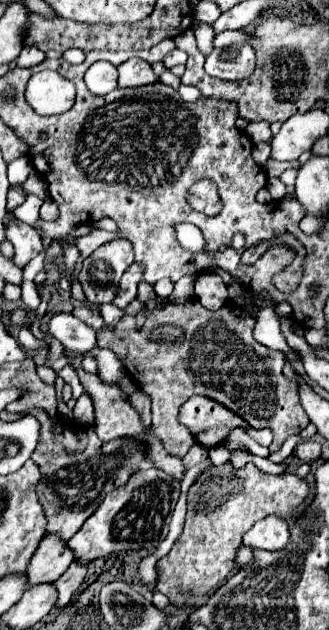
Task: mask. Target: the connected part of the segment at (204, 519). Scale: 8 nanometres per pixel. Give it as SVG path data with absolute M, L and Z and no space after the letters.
M232 462L222 466L210 466L190 486L186 526L172 550L158 560L158 584L156 588L170 598L176 608L196 606L216 592L234 570L236 546L242 536L262 518L274 514L288 520L300 504L306 502L310 486L296 474L282 472L278 476L266 474L248 462L244 468L234 468Z

